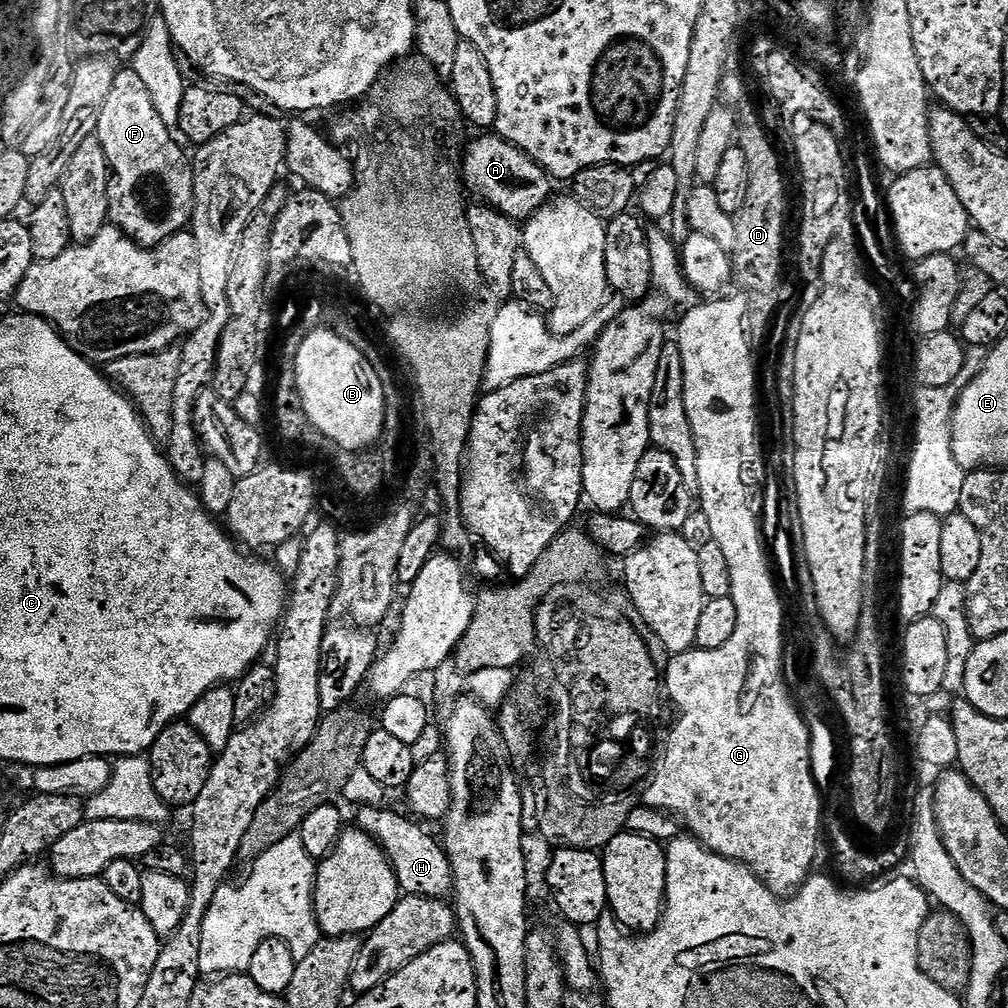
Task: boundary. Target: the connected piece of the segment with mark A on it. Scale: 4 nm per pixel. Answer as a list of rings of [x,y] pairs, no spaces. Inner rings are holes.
[[[480,134],[476,141],[464,152],[462,180],[473,188],[489,207],[503,213],[511,220],[523,222],[550,198],[553,181],[536,161],[531,160],[524,151],[508,143],[499,134]],[[492,135],[492,136],[488,136]]]

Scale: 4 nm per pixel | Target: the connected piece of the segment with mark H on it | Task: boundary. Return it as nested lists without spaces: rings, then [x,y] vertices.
[[[388,806],[360,808],[355,823],[363,832],[370,834],[379,842],[381,850],[392,864],[403,895],[429,896],[435,900],[447,897],[454,888],[452,864],[448,861],[448,855],[444,853],[441,841],[437,837],[435,840],[422,825],[407,820],[412,818],[401,812],[391,812]]]

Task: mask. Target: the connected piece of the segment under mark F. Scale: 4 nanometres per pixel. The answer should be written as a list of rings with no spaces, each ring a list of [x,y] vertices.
[[[131,66],[121,67],[110,86],[100,112],[96,115],[96,131],[108,159],[108,218],[129,240],[141,246],[155,246],[175,232],[185,231],[194,216],[194,180],[184,161],[184,152],[172,141],[169,125],[162,122],[142,78]]]

